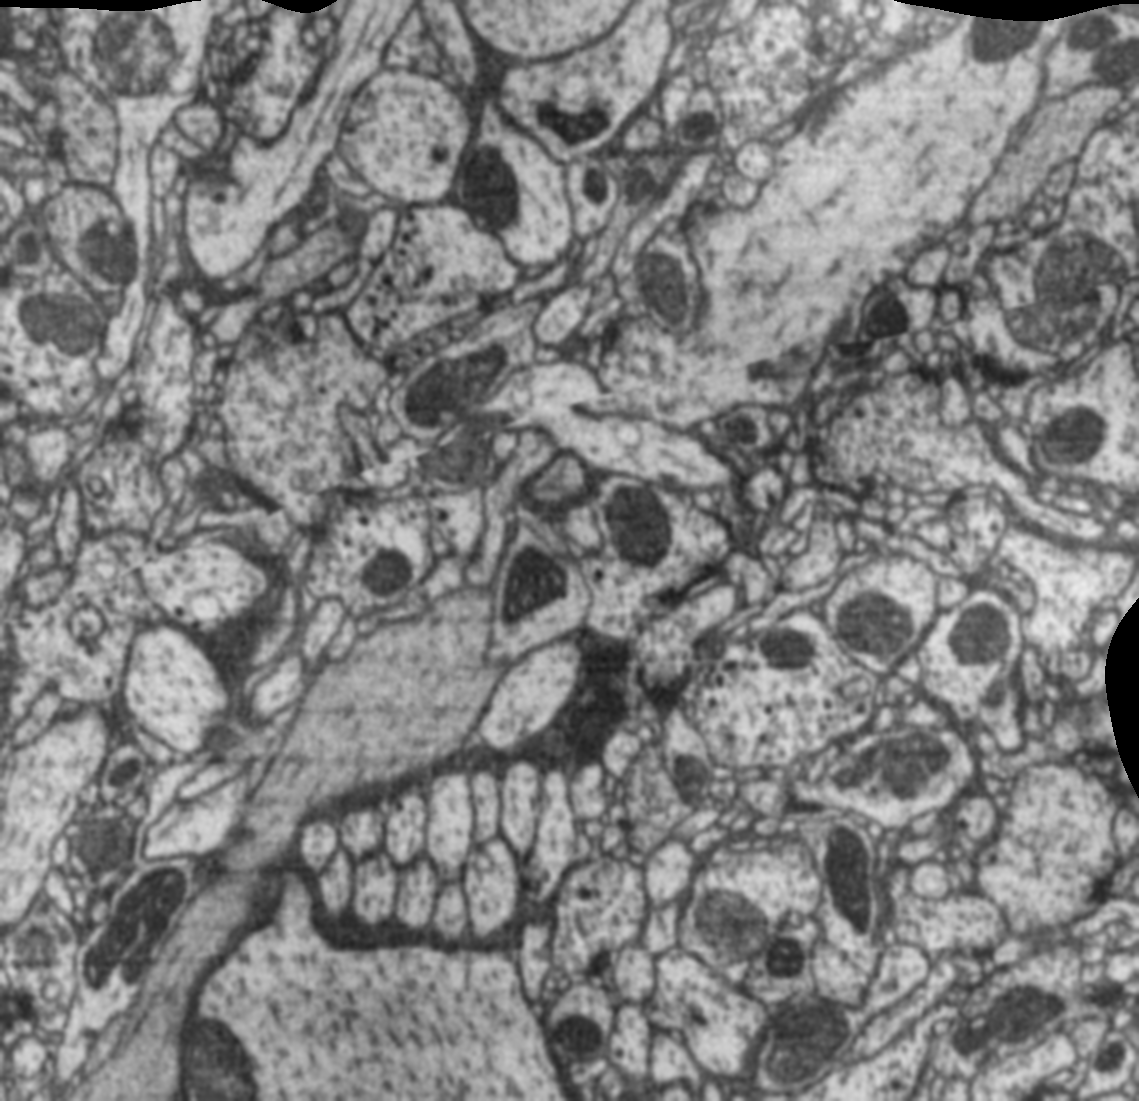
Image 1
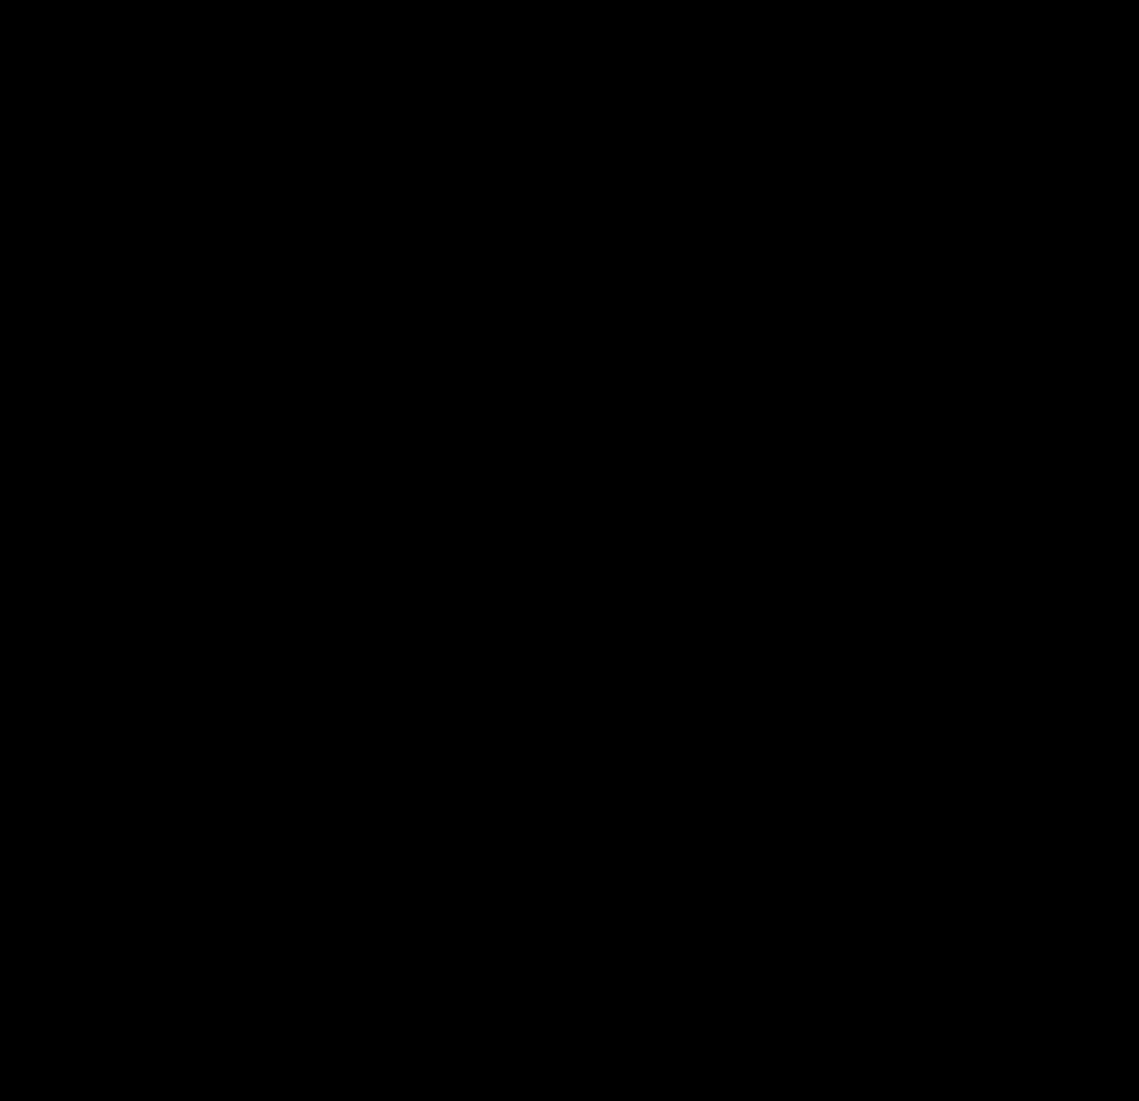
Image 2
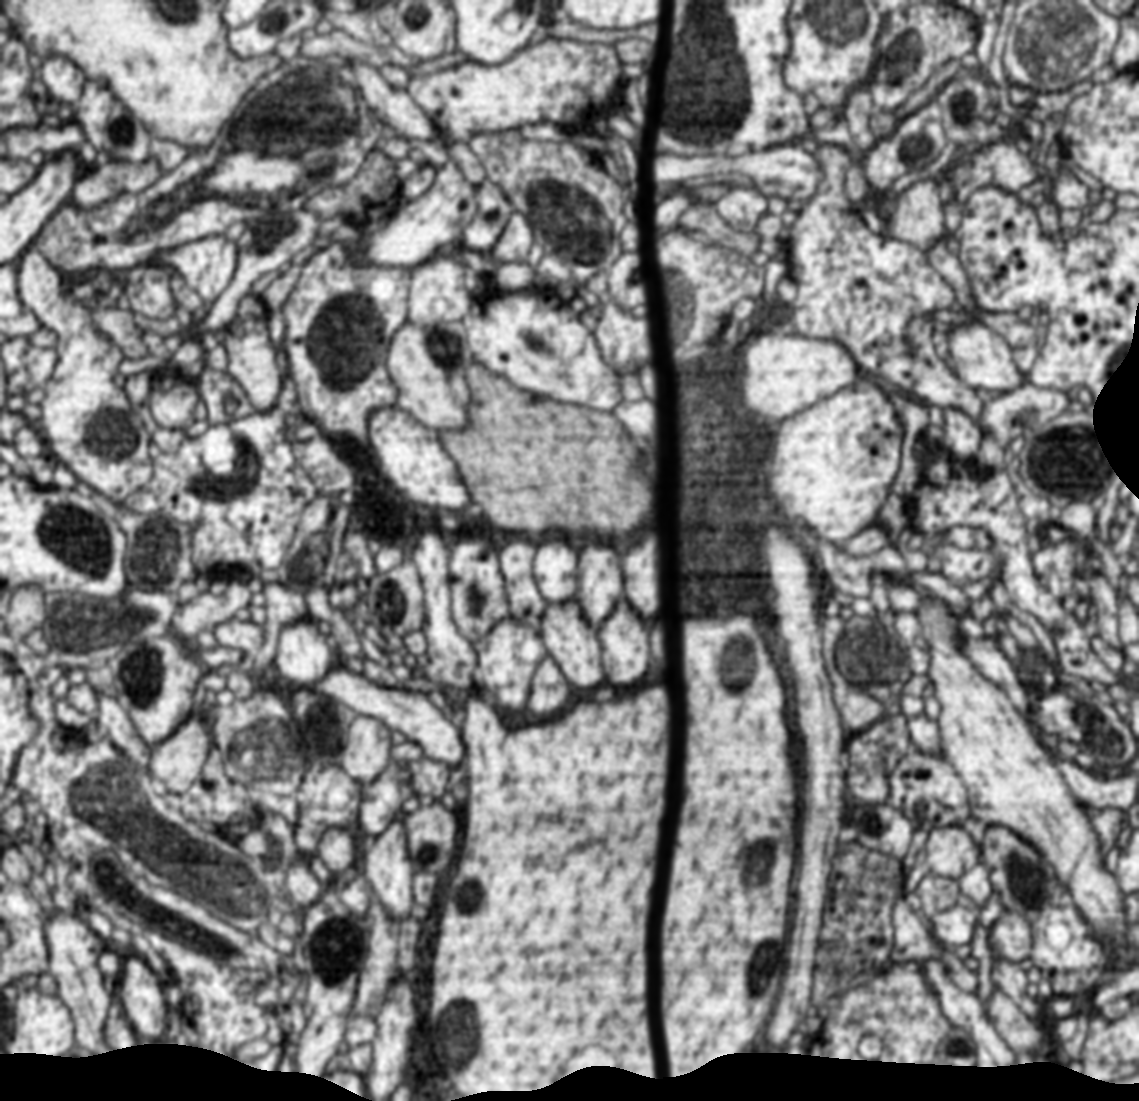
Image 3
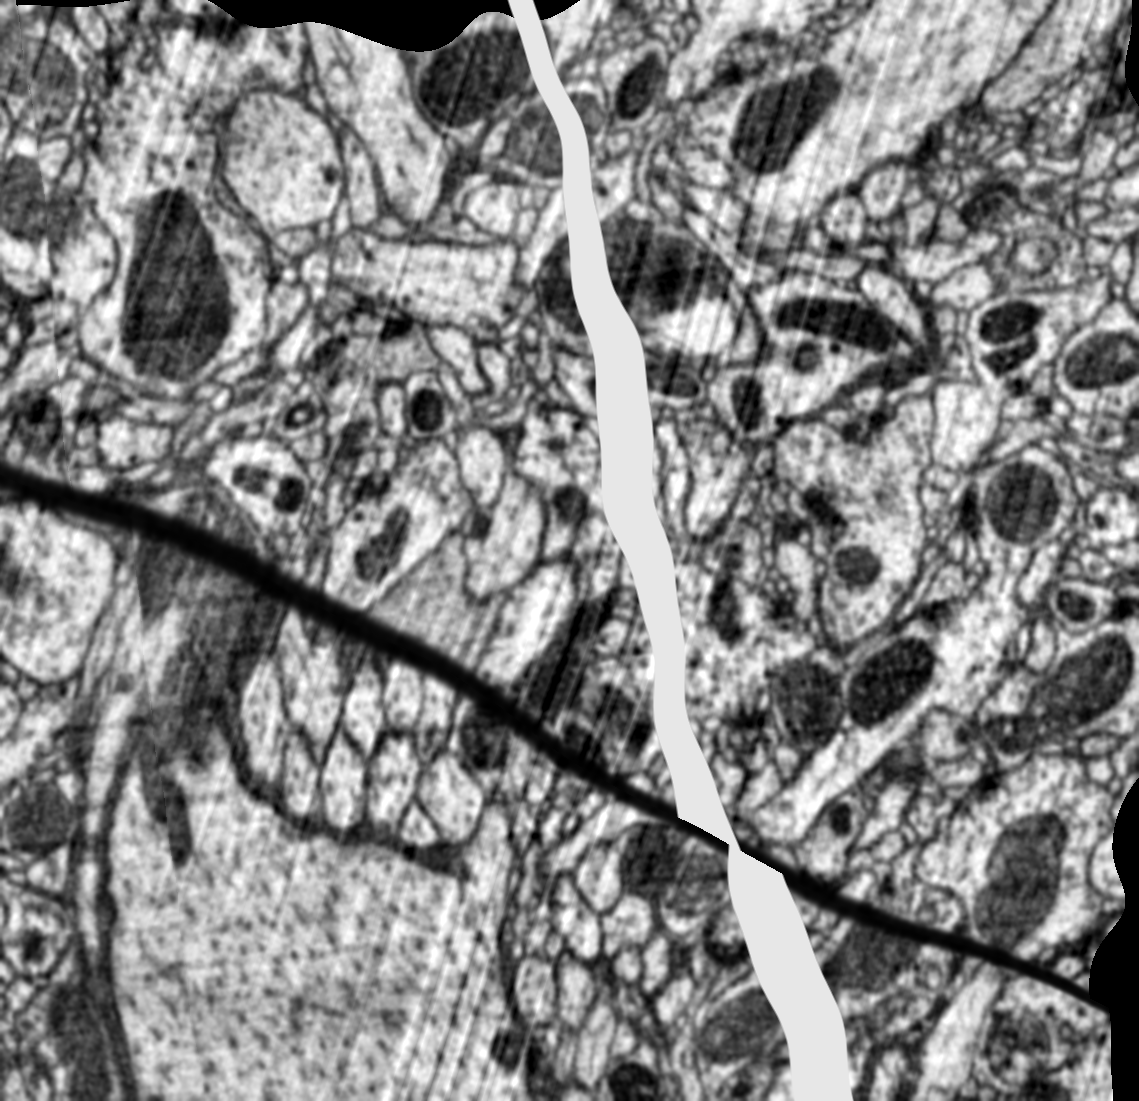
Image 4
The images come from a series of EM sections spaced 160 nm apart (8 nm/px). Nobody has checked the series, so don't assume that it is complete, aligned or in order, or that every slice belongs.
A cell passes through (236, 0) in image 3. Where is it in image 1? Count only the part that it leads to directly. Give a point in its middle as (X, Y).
(754, 160)

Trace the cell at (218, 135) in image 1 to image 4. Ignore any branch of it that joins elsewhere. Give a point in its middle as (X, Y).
(49, 159)

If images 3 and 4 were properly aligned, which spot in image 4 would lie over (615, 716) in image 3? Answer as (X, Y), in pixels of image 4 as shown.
(354, 886)

